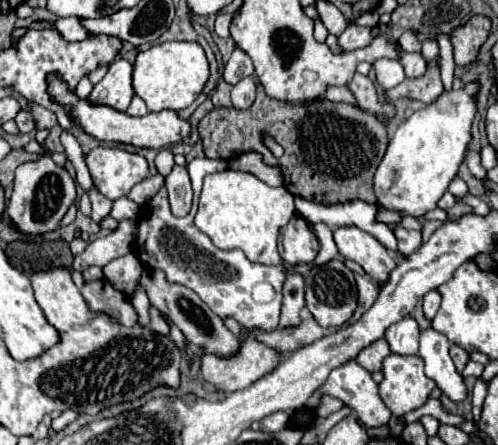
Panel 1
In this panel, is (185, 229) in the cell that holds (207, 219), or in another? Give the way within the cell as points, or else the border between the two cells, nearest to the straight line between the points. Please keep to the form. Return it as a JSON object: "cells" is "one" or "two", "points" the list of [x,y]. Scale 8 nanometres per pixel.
{"cells":"two","points":[[229,169],[209,174],[204,179],[194,223],[203,234],[206,234],[211,239],[211,242],[217,248],[226,251],[239,249],[247,257]]}

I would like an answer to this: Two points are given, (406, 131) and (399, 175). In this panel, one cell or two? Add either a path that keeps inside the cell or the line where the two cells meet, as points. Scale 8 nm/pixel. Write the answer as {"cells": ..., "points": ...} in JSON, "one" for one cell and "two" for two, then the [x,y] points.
{"cells":"one","points":[[408,155]]}

